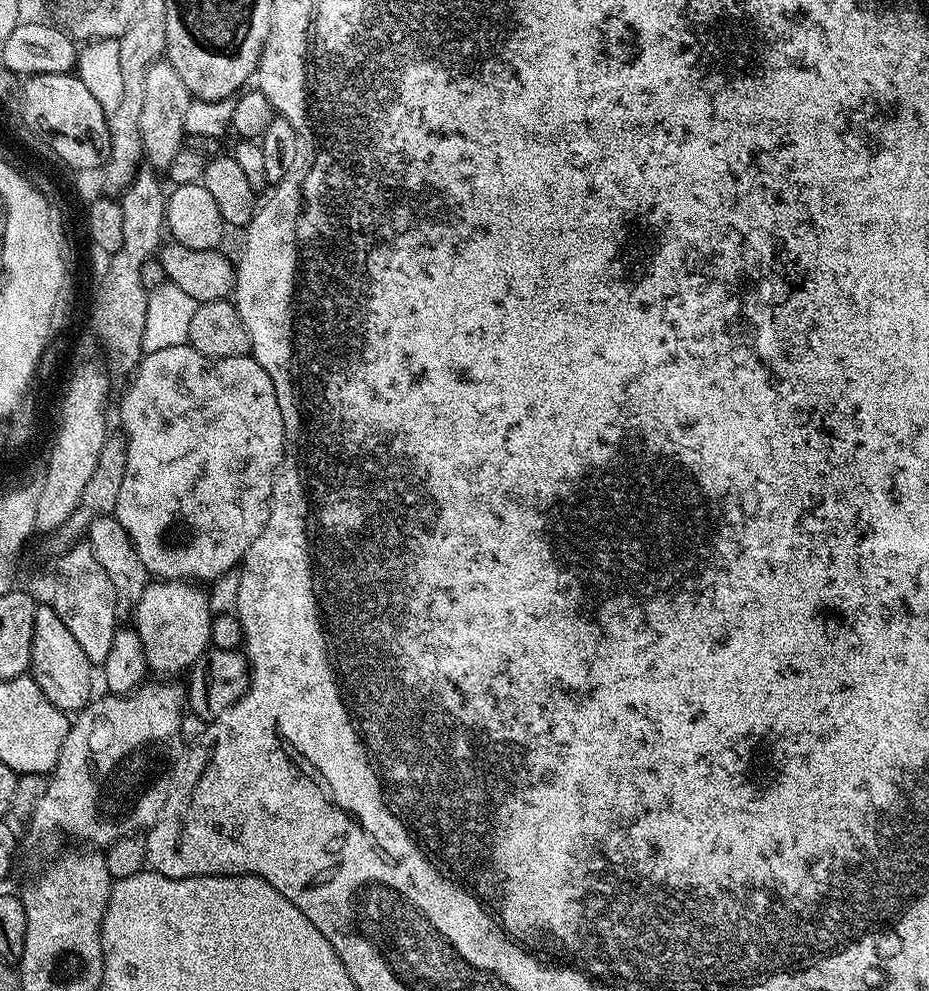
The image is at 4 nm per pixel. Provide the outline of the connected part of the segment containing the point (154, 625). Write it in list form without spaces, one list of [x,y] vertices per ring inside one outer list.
[[[178,580],[148,583],[146,590],[142,590],[142,598],[138,598],[138,606],[134,613],[134,627],[138,638],[142,638],[142,650],[146,650],[148,672],[152,674],[157,672],[160,675],[157,677],[160,678],[176,678],[179,672],[187,673],[192,663],[203,652],[208,651],[211,645],[210,626],[213,615],[208,605],[207,591],[195,583]]]

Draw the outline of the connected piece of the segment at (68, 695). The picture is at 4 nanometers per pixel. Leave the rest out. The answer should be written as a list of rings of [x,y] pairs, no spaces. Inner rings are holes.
[[[50,606],[37,607],[34,616],[34,638],[32,639],[32,666],[30,675],[34,683],[58,706],[69,714],[79,713],[93,699],[92,672],[94,665],[82,654],[82,646],[71,636],[62,618]]]

